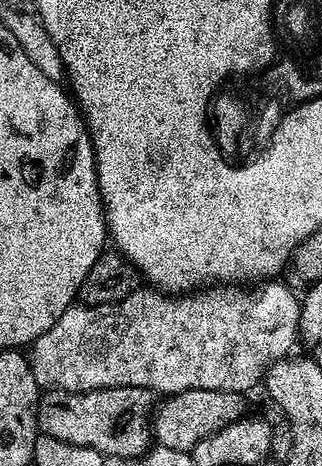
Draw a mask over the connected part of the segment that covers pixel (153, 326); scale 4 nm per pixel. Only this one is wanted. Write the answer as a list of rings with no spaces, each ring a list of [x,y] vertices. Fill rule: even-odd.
[[[268,279],[255,287],[237,287],[232,283],[216,283],[211,287],[201,287],[191,293],[173,295],[162,293],[155,287],[137,287],[130,295],[126,295],[120,301],[106,303],[105,305],[85,305],[73,303],[69,309],[30,346],[30,360],[32,362],[32,374],[39,383],[41,390],[65,389],[71,393],[85,393],[91,389],[113,389],[114,387],[142,387],[151,389],[160,395],[181,393],[187,389],[225,389],[231,393],[247,394],[248,389],[259,386],[264,380],[264,374],[275,361],[281,361],[293,352],[298,345],[300,335],[300,297],[292,294],[284,285],[279,285],[279,280]]]

